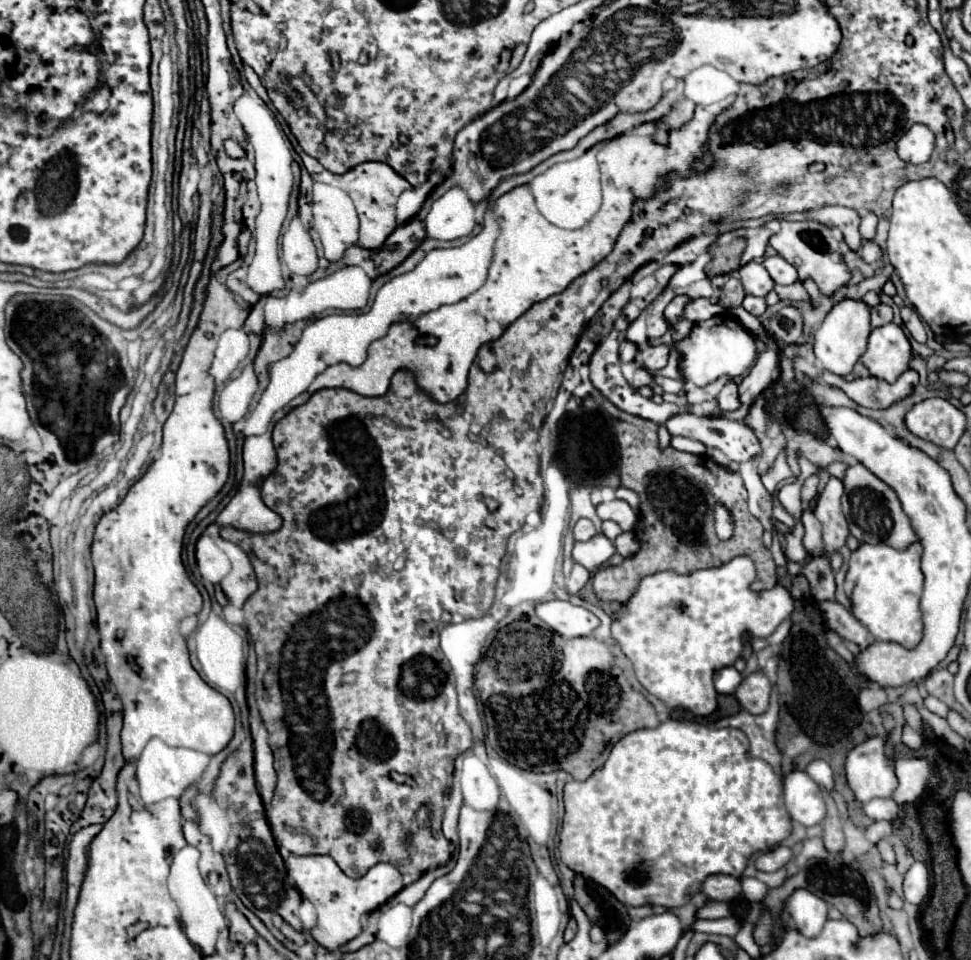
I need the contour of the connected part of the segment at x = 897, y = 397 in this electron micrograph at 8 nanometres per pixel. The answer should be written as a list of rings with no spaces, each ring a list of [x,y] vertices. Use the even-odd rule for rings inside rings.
[[[793,359],[793,365],[799,367],[811,379],[821,379],[821,381],[833,385],[833,387],[843,389],[855,403],[859,403],[863,407],[869,407],[869,409],[885,409],[885,407],[893,405],[895,401],[901,401],[907,395],[911,395],[913,389],[919,385],[919,375],[913,369],[905,371],[895,383],[887,383],[879,377],[845,381],[843,377],[839,377],[835,373],[813,369],[815,367],[813,363],[807,363],[807,361],[797,363],[797,359]]]

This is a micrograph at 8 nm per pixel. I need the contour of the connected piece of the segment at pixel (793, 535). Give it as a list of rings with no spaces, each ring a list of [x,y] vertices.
[[[797,523],[793,531],[787,535],[787,557],[793,562],[803,562],[807,557],[807,551],[801,539],[803,539],[803,525]]]

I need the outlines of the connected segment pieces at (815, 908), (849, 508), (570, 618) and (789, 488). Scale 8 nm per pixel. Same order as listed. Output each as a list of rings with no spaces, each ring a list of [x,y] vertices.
[[[797,889],[789,897],[787,911],[793,917],[795,929],[805,937],[817,937],[827,921],[827,903],[805,889]]]
[[[861,463],[847,467],[843,477],[843,513],[849,521],[849,531],[853,537],[857,537],[861,543],[887,543],[895,549],[907,549],[911,543],[915,543],[919,537],[911,527],[909,517],[901,509],[901,503],[895,495],[895,491],[885,485],[881,479],[877,479],[869,469],[865,469]]]
[[[549,601],[537,605],[537,617],[561,637],[591,635],[599,625],[599,619],[591,611],[569,601]]]
[[[797,481],[797,483],[793,483],[793,485],[785,485],[785,487],[777,493],[777,499],[783,503],[783,507],[785,507],[789,513],[793,513],[795,517],[799,517],[799,513],[803,511],[803,509],[801,509],[801,495],[799,495],[799,491],[801,491],[801,481]]]

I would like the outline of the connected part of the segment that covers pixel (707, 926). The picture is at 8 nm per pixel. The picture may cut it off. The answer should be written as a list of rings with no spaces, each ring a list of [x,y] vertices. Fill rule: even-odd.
[[[730,916],[716,920],[699,919],[688,929],[694,932],[719,934],[734,938],[740,929],[740,925],[740,921],[735,916]]]

